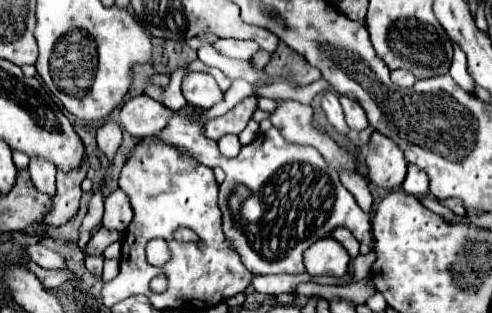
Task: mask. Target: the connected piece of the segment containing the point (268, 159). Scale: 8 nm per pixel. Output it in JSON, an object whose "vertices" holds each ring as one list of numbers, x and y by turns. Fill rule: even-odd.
{"vertices":[[191,105,177,111,167,127,161,133,155,133,155,137,181,151,181,155,189,155,207,167,221,167,225,171,225,181,219,187,223,231,233,241,243,265,253,275,303,273,305,249,337,227,351,229,361,243,367,243,373,249,371,215,357,205,355,197,341,185,337,171,317,149,289,143,283,139,281,131,271,127,269,131,259,133,253,143,243,145,235,159,227,159,221,155,215,141,201,135,201,123,187,121,187,115,193,111],[239,185,247,187,249,195,241,201,241,209,231,211,229,197]]}

